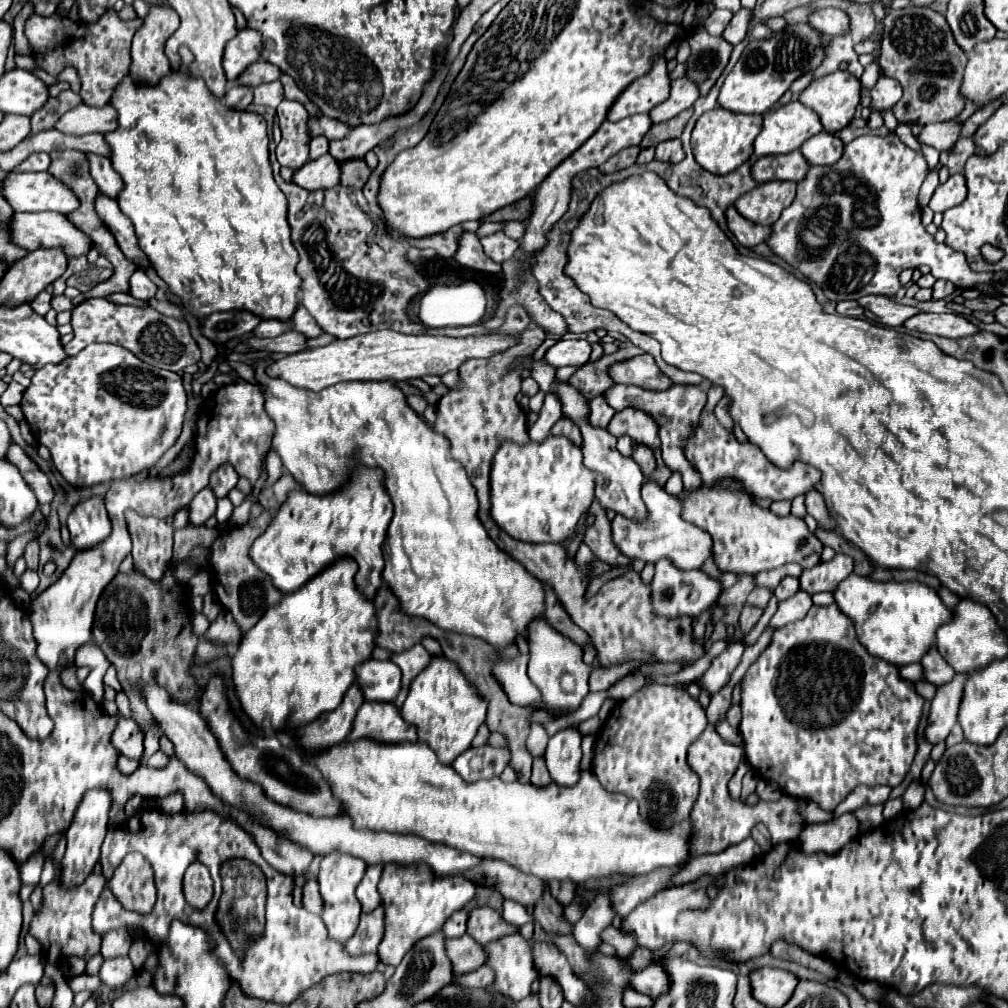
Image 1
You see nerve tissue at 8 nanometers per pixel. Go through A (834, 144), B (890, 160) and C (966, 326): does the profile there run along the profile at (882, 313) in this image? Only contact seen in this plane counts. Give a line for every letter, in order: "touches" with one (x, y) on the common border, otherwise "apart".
A: apart
B: touches (876, 294)
C: touches (911, 317)

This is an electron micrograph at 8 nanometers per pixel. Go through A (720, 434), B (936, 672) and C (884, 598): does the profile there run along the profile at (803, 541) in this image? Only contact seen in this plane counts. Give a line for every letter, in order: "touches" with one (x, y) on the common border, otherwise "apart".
A: touches (734, 482)
B: apart
C: apart

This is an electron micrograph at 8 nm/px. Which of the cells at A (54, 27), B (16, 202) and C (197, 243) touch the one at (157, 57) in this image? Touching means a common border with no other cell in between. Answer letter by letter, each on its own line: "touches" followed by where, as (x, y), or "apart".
A: touches (130, 46)
B: apart
C: touches (146, 81)

